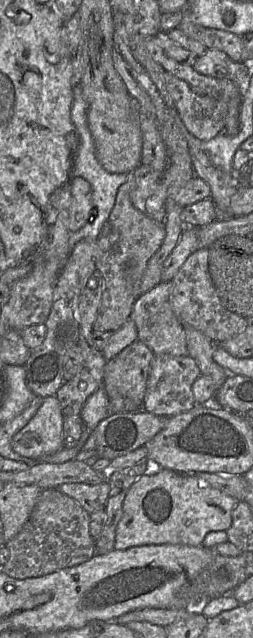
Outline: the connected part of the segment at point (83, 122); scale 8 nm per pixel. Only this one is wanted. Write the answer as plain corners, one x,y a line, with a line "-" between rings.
80,83
73,88
74,101
71,107
71,120
76,127
79,144
77,154
73,164
73,177
81,177
89,182
92,187
92,211
87,223
77,232
70,233
70,250
82,240
96,240
102,233
109,215
115,205
118,189
127,181
126,174
114,174
106,171
99,163
95,153
95,144
88,126
87,103
83,96
83,90

